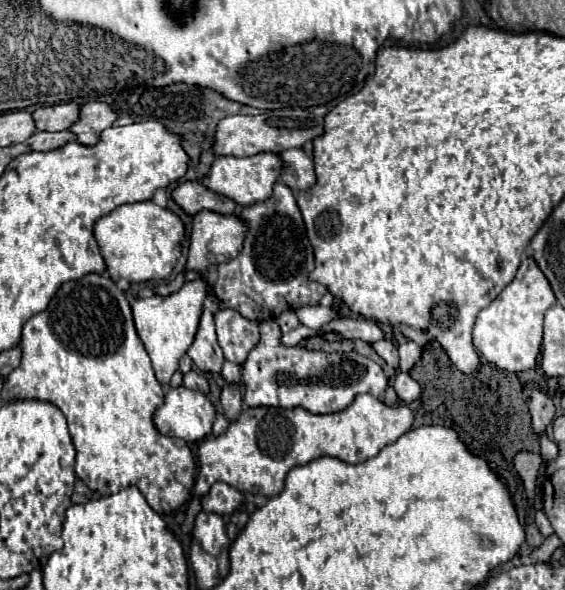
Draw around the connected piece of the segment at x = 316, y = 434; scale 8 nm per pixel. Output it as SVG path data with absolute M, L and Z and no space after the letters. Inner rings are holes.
M370 393L356 395L356 399L338 413L328 415L314 415L302 407L294 409L282 409L282 407L252 407L242 411L240 419L230 423L228 431L220 437L210 435L200 447L198 447L198 477L196 477L196 495L202 497L208 493L208 489L216 481L224 481L244 493L262 493L266 497L274 497L284 489L286 473L296 467L304 465L316 457L330 455L338 457L346 463L362 463L370 457L374 457L384 445L394 443L398 437L402 437L406 431L410 431L414 423L414 413L408 405L386 405L378 397L372 397Z

